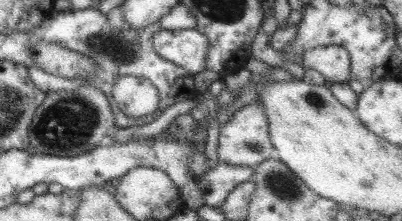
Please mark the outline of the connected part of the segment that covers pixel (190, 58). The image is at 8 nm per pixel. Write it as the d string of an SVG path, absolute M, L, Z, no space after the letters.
M161 28L153 34L152 44L156 54L164 60L183 68L198 77L205 69L207 38L194 29L166 30Z

